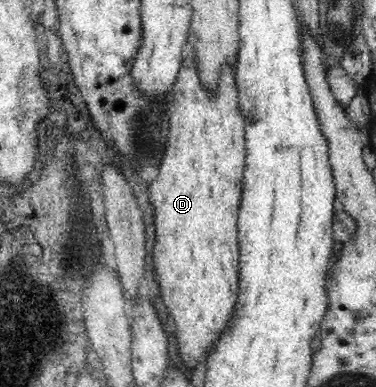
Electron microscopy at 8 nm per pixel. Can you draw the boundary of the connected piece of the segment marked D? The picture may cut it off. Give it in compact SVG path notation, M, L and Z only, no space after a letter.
M195 56L187 57L179 67L174 83L173 107L169 114L169 133L159 176L150 184L150 201L155 211L154 267L159 276L161 299L169 318L175 320L177 349L187 367L202 365L210 347L232 318L239 299L239 208L247 149L245 118L241 115L236 84L236 68L221 67L216 90L211 94L197 74Z

